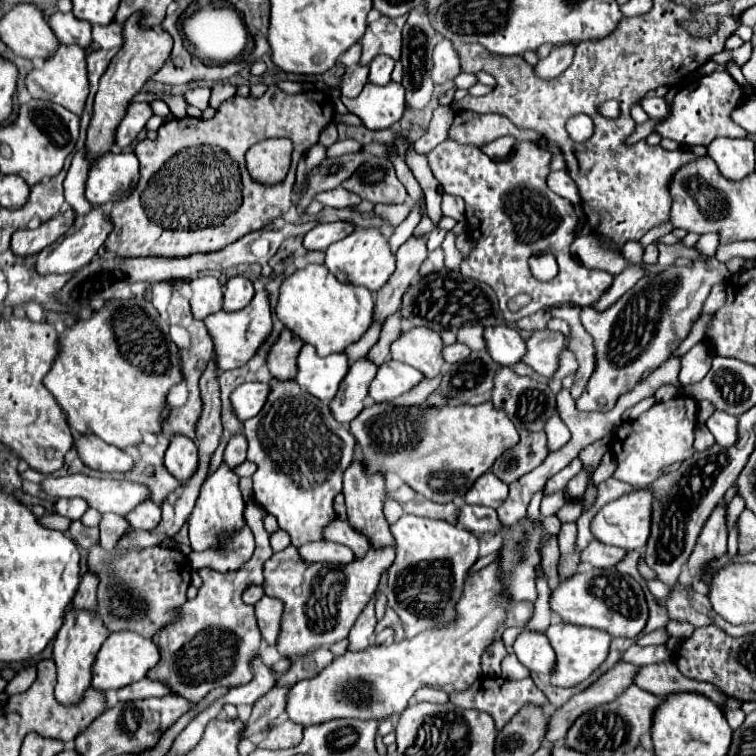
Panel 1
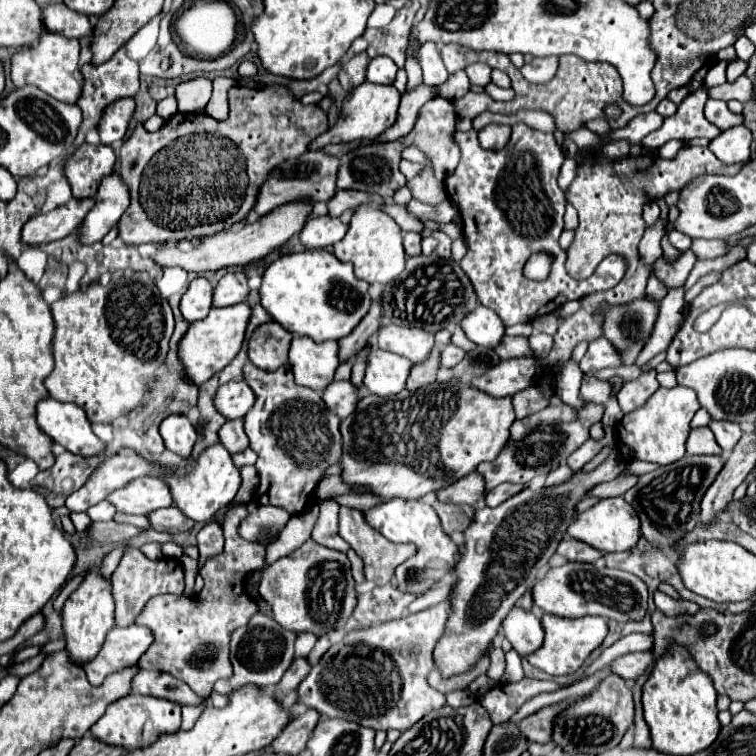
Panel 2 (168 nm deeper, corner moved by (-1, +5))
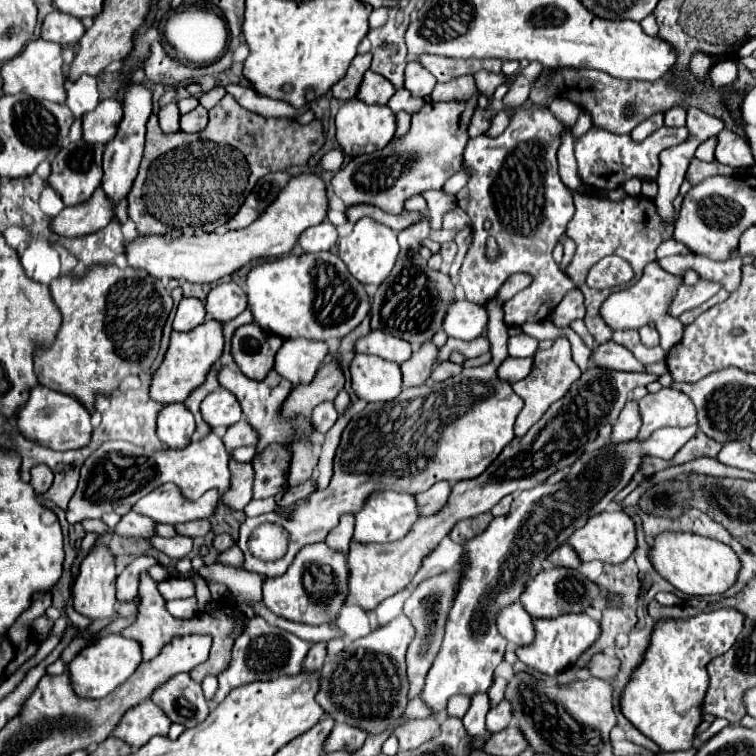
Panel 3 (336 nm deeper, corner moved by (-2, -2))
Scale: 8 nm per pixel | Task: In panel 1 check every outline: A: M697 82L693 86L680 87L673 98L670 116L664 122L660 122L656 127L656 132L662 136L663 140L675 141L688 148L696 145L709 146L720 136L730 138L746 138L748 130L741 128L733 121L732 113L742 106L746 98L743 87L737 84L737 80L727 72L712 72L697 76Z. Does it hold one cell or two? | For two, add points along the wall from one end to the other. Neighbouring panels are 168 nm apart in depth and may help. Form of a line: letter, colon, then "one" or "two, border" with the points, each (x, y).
A: one

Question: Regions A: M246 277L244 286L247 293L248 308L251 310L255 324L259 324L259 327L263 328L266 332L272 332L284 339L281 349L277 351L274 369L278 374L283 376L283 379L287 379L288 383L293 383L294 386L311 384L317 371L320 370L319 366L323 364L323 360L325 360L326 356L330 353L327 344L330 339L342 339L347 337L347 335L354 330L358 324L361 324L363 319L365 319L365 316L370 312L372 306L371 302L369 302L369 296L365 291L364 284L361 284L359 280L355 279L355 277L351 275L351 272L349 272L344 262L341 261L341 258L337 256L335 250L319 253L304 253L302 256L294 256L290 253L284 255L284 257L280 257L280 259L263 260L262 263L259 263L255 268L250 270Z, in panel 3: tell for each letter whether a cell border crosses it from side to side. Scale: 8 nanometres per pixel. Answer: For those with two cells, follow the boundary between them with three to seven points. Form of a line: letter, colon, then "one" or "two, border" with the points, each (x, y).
A: two, border (284, 339), (304, 337), (322, 340), (326, 343)

